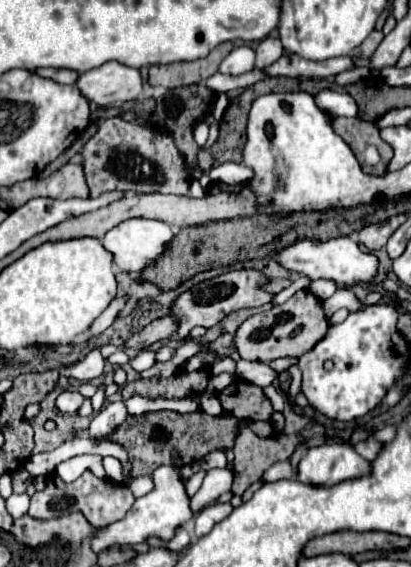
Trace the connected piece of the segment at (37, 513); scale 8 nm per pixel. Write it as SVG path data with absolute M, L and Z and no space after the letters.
M85 471L73 483L63 483L57 475L53 475L53 477L49 475L45 489L37 491L31 497L29 515L33 519L55 519L55 517L65 517L67 513L81 511L93 527L103 527L113 521L119 521L131 509L133 503L135 503L135 497L125 485L111 483L111 479L99 479L91 471Z

